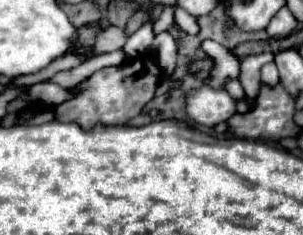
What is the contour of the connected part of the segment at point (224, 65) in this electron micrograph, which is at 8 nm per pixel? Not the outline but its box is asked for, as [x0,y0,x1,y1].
[201,39,241,89]

